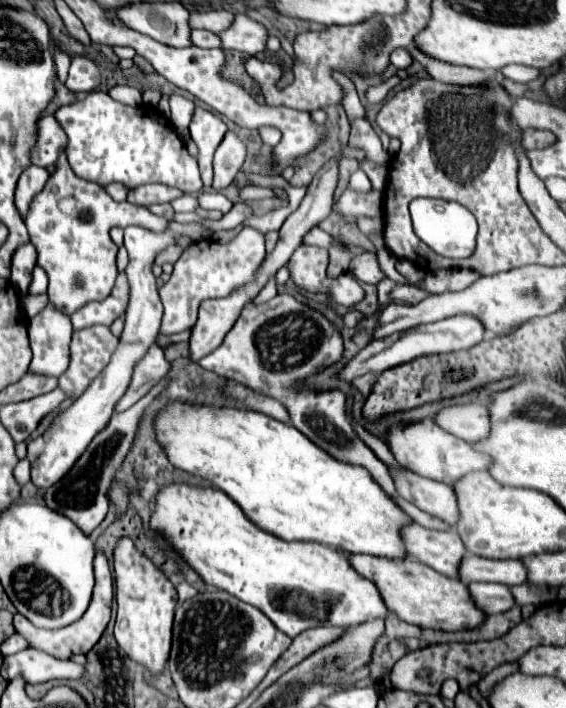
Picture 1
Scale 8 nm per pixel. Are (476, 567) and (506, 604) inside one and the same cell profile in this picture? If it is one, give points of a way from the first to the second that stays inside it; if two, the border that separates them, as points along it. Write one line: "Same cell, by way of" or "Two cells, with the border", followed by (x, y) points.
Two cells, with the border (467, 583), (488, 582), (505, 584), (505, 586), (510, 587)

